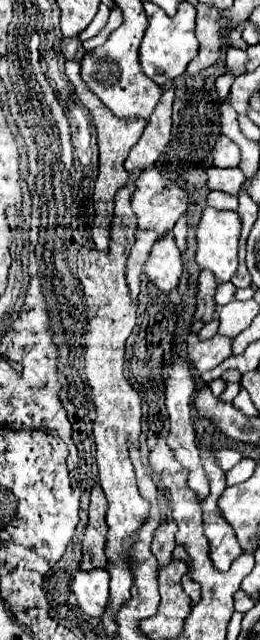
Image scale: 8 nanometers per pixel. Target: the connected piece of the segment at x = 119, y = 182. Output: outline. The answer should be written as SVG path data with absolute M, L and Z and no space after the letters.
M65 61L65 75L69 77L69 81L75 87L77 97L81 99L81 103L91 111L95 127L97 127L97 145L99 145L99 175L95 181L95 191L93 191L93 207L95 207L95 219L91 225L91 237L93 243L99 251L107 251L109 249L109 227L111 227L111 215L113 215L113 197L115 193L125 185L127 181L127 171L123 167L129 149L139 141L139 137L143 135L145 129L145 119L119 119L115 117L111 111L107 111L107 107L103 105L103 101L93 95L87 85L83 83L80 75L80 65L77 61Z

